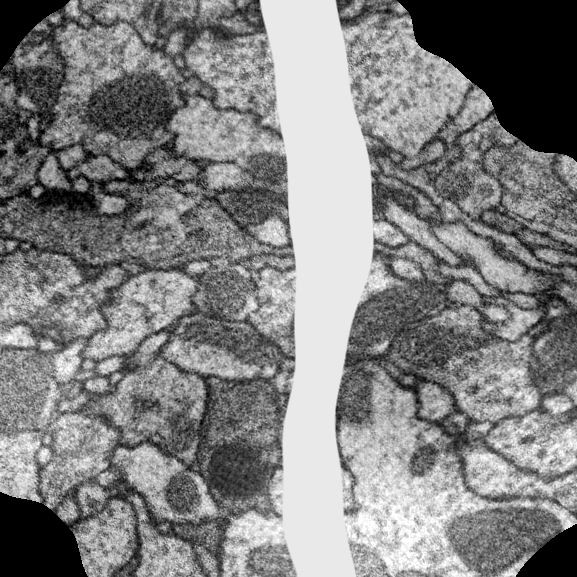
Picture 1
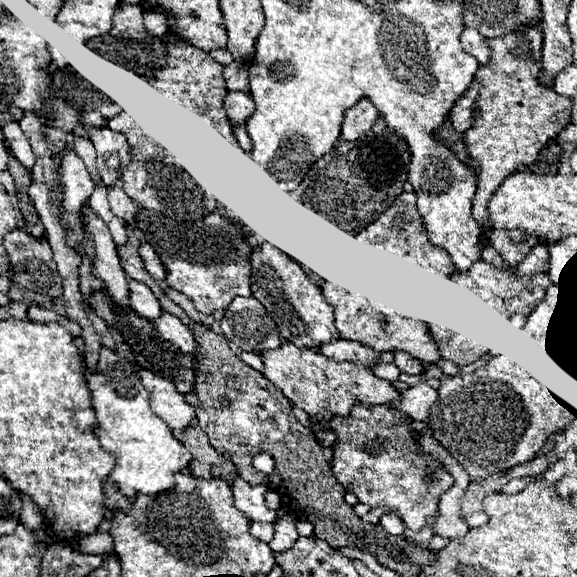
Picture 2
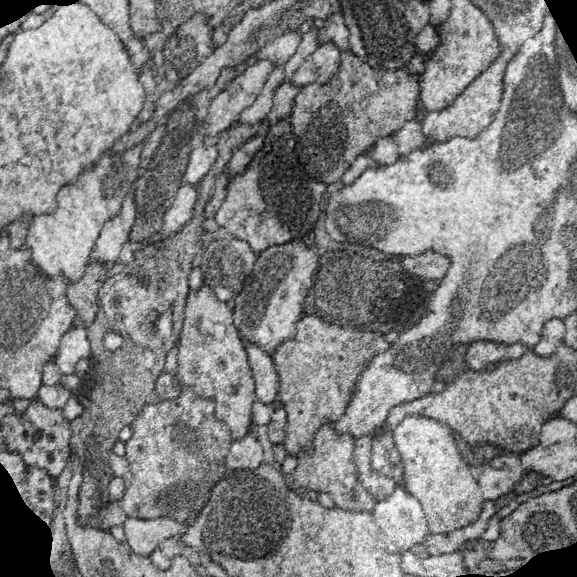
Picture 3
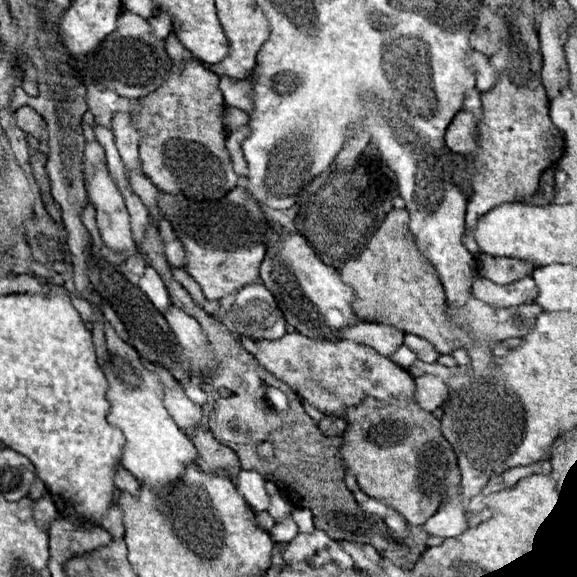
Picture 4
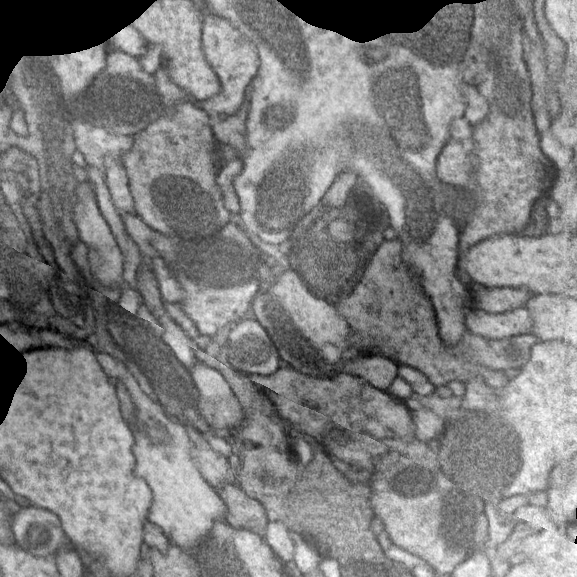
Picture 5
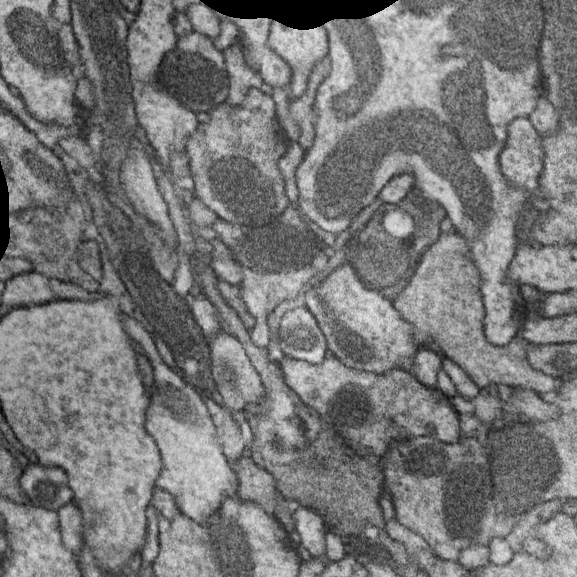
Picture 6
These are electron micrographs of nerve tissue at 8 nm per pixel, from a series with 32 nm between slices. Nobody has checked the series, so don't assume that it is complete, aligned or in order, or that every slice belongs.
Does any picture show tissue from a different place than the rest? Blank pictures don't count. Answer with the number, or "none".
none

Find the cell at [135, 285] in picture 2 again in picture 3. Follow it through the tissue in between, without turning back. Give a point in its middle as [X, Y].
[201, 160]

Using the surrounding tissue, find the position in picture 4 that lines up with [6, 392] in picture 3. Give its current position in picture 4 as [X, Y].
[257, 568]

